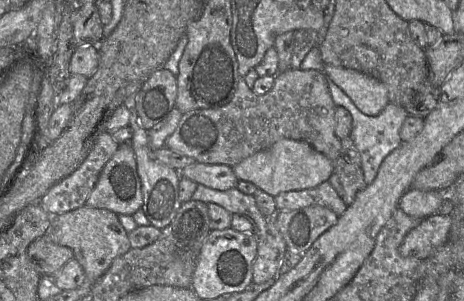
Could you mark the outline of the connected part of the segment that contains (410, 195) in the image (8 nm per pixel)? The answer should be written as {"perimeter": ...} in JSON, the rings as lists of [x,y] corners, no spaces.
{"perimeter":[[[409,188],[401,196],[398,207],[411,217],[424,219],[433,214],[439,214],[438,210],[444,198],[444,192]]]}

